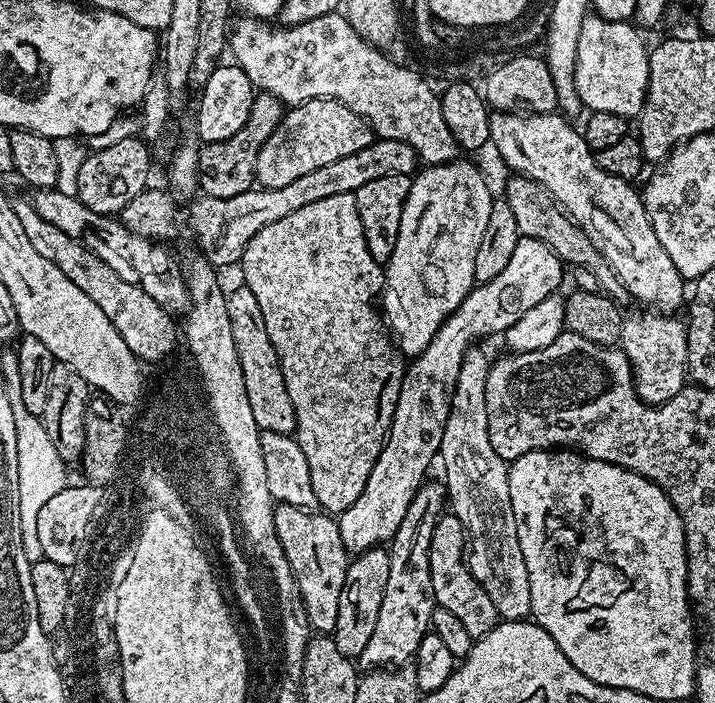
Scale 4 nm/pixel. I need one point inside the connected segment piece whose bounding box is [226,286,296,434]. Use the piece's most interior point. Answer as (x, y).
(265, 384)

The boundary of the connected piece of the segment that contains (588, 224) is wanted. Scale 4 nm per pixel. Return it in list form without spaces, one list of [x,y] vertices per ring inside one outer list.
[[[493,111],[490,115],[490,134],[492,139],[490,141],[491,147],[496,147],[496,152],[505,160],[506,163],[512,167],[513,173],[521,176],[528,177],[529,180],[538,182],[543,186],[547,192],[556,200],[556,203],[560,205],[561,209],[569,218],[580,227],[586,234],[586,238],[590,238],[590,242],[593,246],[599,250],[602,254],[602,258],[606,258],[606,262],[610,262],[610,266],[614,270],[614,274],[618,274],[620,281],[622,282],[624,289],[628,291],[629,297],[634,301],[641,300],[644,306],[651,306],[653,309],[659,310],[664,314],[672,314],[677,310],[676,307],[683,305],[686,300],[686,288],[684,292],[684,284],[686,284],[685,277],[681,276],[678,269],[674,266],[674,262],[670,258],[670,254],[666,254],[666,246],[662,246],[662,242],[658,242],[658,234],[654,234],[654,226],[652,220],[646,214],[646,206],[644,205],[643,195],[639,191],[636,192],[631,183],[622,178],[614,178],[614,174],[606,174],[606,170],[602,170],[602,166],[598,166],[596,161],[596,153],[593,152],[592,147],[584,141],[584,133],[579,127],[576,128],[571,119],[565,118],[563,115],[557,114],[556,112],[538,112],[535,114],[521,114],[519,112],[497,112]]]

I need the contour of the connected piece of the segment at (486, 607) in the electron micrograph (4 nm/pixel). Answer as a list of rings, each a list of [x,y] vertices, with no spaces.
[[[445,514],[434,526],[433,538],[430,540],[429,562],[435,603],[441,608],[450,610],[450,614],[455,614],[462,621],[462,626],[466,626],[466,634],[479,638],[496,627],[498,615],[494,602],[468,568],[466,533],[457,516]]]

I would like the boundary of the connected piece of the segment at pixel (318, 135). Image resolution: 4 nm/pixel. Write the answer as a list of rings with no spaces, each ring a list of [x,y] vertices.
[[[311,100],[289,107],[274,134],[258,150],[255,183],[262,188],[281,188],[322,166],[330,166],[330,162],[338,162],[338,158],[366,150],[373,139],[372,127],[337,100]]]

